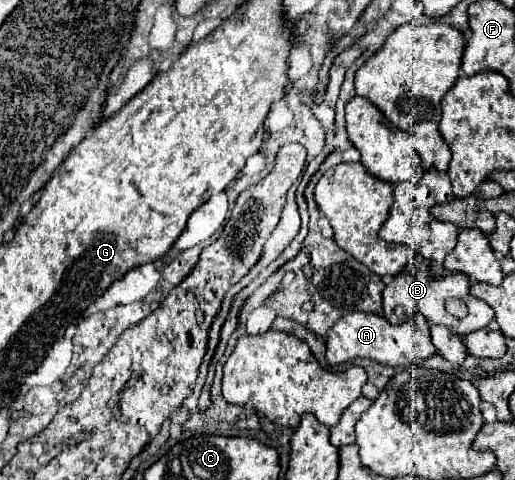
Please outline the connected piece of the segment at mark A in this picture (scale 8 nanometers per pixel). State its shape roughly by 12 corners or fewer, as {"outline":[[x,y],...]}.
{"outline":[[348,313],[326,337],[328,365],[390,367],[434,355],[424,315],[392,325]]}

